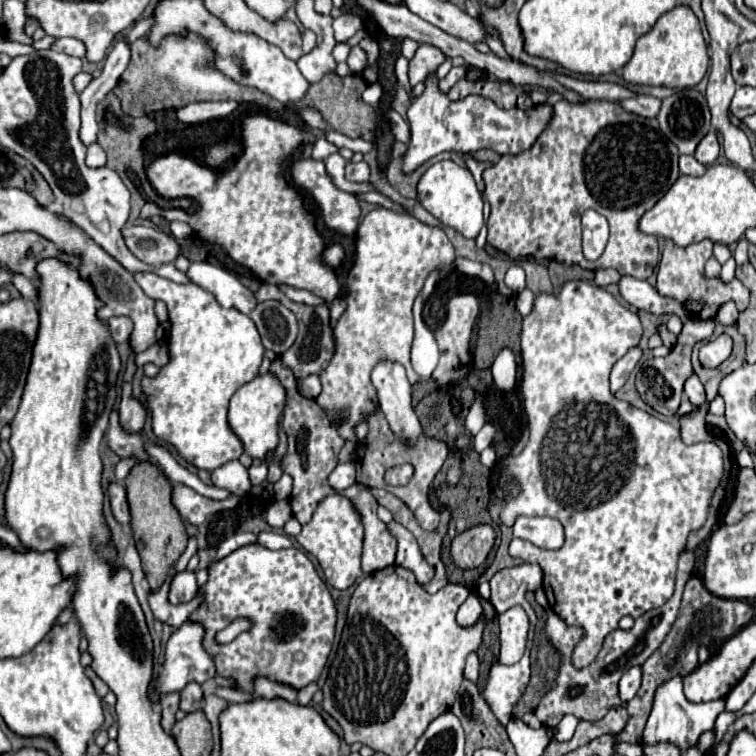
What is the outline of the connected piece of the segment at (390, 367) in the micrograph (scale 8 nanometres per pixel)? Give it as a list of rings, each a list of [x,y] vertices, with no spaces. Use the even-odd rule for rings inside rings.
[[[380,361],[372,371],[372,385],[376,387],[378,405],[390,429],[408,443],[416,443],[422,425],[412,407],[412,385],[406,377],[406,369],[396,361]]]

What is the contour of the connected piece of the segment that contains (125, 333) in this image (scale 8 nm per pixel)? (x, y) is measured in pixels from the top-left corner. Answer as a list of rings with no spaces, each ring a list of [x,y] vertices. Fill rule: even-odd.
[[[112,317],[112,319],[108,319],[108,329],[112,333],[112,339],[116,343],[122,343],[132,333],[132,319],[130,317]]]

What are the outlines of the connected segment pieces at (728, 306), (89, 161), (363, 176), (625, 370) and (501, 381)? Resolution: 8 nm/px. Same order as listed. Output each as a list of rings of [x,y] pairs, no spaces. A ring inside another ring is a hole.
[[[734,301],[724,303],[724,305],[718,309],[718,315],[716,315],[716,317],[720,319],[720,323],[722,323],[722,325],[732,325],[732,323],[736,321],[736,317],[738,317],[736,303],[734,303]]]
[[[98,143],[88,147],[88,151],[86,151],[86,165],[88,167],[104,167],[106,165],[106,153],[104,153],[104,149]]]
[[[364,161],[348,163],[346,165],[346,179],[352,183],[366,183],[370,179],[370,167]]]
[[[636,345],[612,367],[612,375],[610,375],[610,389],[612,389],[612,393],[616,393],[626,383],[628,375],[632,373],[632,369],[640,361],[640,357],[642,357],[642,349]]]
[[[502,349],[492,365],[492,377],[494,377],[494,385],[500,391],[508,391],[514,387],[516,383],[516,355],[512,349]]]

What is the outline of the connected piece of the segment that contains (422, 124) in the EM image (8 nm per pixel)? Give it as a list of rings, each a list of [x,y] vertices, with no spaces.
[[[436,75],[426,79],[426,91],[422,97],[418,97],[410,109],[408,109],[408,123],[410,123],[410,141],[402,155],[402,173],[410,175],[420,165],[424,165],[428,159],[444,153],[454,151],[460,155],[472,155],[480,149],[492,149],[498,155],[504,153],[522,153],[530,149],[538,139],[538,135],[544,131],[548,117],[552,117],[552,107],[548,105],[536,105],[530,110],[500,109],[494,101],[480,97],[480,95],[468,95],[460,101],[450,101],[444,93],[438,89]]]

